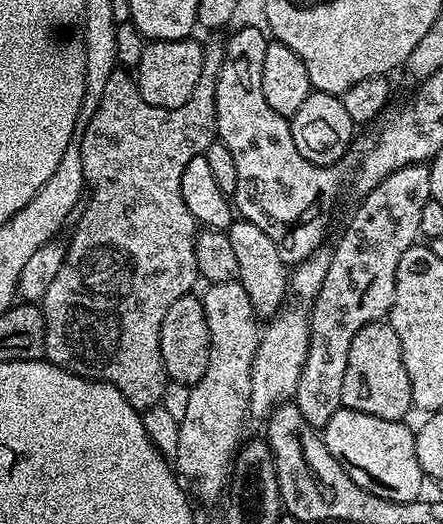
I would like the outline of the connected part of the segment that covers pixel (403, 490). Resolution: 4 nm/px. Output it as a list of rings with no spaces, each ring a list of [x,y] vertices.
[[[342,406],[337,413],[333,413],[333,417],[329,417],[329,421],[321,429],[321,434],[329,453],[333,453],[333,457],[337,457],[337,461],[343,466],[345,473],[349,473],[349,477],[353,477],[353,481],[357,481],[357,485],[361,485],[361,489],[365,489],[377,497],[385,497],[389,501],[404,503],[420,498],[422,491],[419,490],[422,489],[423,482],[425,482],[423,470],[417,461],[415,431],[407,428],[407,425],[403,421],[385,421],[385,417],[373,417],[369,413],[361,413]]]

